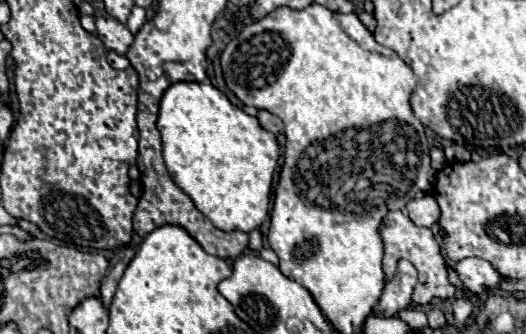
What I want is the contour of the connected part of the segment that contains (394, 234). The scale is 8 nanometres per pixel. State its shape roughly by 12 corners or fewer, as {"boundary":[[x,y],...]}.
{"boundary":[[402,210],[380,224],[384,274],[406,258],[418,268],[414,302],[450,300],[456,290],[430,228]]}

